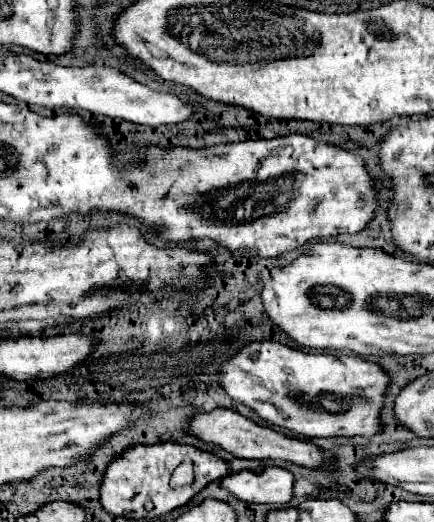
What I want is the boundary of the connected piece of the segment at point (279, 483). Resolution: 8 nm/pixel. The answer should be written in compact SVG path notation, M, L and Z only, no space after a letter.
M264 467L260 473L232 473L222 479L222 487L248 503L288 503L294 497L294 475L282 467Z

